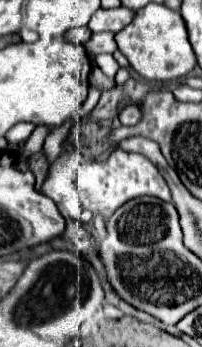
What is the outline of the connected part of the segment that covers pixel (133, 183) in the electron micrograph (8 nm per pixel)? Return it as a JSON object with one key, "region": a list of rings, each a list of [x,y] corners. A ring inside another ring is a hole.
{"region":[[[122,148],[112,150],[110,158],[104,162],[84,162],[84,168],[76,170],[80,176],[80,182],[76,184],[76,194],[82,202],[82,206],[90,212],[98,212],[104,218],[112,216],[116,208],[120,208],[124,202],[138,198],[138,196],[156,196],[164,202],[170,202],[170,190],[166,182],[162,180],[162,174],[158,168],[142,154],[136,152],[126,152]],[[88,172],[88,174],[86,174]]]}

